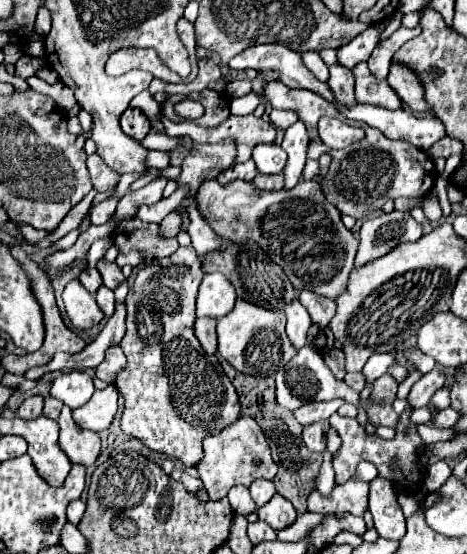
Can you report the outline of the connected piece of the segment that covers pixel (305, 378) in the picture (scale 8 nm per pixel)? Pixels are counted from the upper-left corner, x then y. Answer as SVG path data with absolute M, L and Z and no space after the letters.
M303 346L297 352L297 356L291 358L291 362L287 362L287 366L283 366L283 370L279 370L275 376L275 400L279 402L279 406L283 406L287 410L297 410L299 406L315 402L315 400L333 400L333 398L343 398L345 402L351 402L365 410L369 405L368 399L361 401L359 392L355 392L343 380L337 380L331 374L331 370L325 366L321 354L317 354L315 348L311 348L311 346Z

